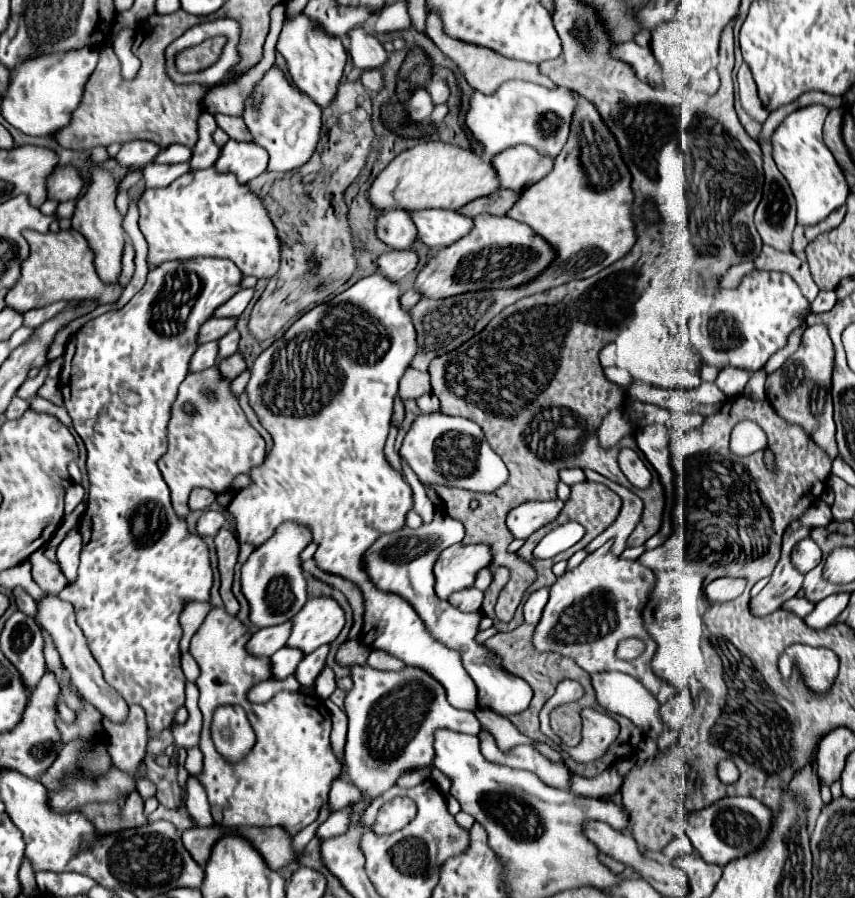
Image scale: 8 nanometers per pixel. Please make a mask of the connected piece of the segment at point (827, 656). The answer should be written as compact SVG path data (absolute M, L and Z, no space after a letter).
M794 643L782 653L782 659L778 661L782 677L788 677L788 667L792 663L798 663L804 675L804 683L818 693L826 691L828 685L832 685L839 671L839 659L833 651L802 643Z

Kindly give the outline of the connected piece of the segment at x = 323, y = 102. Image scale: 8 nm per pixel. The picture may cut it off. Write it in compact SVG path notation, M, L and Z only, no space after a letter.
M298 13L294 17L286 15L276 49L284 55L290 77L302 93L312 97L320 107L326 107L336 97L336 87L346 63L346 51L340 37L324 33L324 29L304 13Z

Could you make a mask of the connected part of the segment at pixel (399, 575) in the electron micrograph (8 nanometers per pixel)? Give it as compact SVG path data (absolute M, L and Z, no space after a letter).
M438 509L434 521L428 525L422 525L418 529L402 527L400 531L378 537L378 541L374 541L374 545L370 545L370 549L364 553L364 571L380 591L404 597L418 613L418 617L422 617L432 637L436 637L446 647L456 649L462 655L464 669L478 687L478 705L482 705L484 709L492 709L498 715L522 713L530 705L530 685L524 679L518 679L516 675L504 671L500 665L500 657L490 653L484 645L476 643L474 637L478 633L478 623L482 615L478 611L462 613L448 601L440 601L434 593L432 567L438 555L446 547L460 543L462 539L464 539L462 523L452 519L444 509Z

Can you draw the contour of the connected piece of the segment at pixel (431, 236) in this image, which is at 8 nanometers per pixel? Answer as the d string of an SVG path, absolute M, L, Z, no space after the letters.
M424 209L410 213L418 237L430 247L440 249L452 245L472 229L472 219L450 209Z

